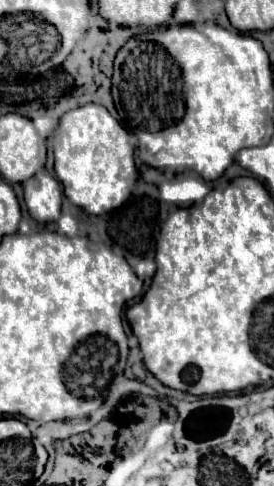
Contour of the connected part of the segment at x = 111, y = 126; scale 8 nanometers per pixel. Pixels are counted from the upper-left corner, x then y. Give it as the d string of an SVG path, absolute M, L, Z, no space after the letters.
M87 103L67 111L55 129L53 151L55 175L73 205L91 215L103 215L129 199L137 181L133 147L129 145L129 133L103 105Z

